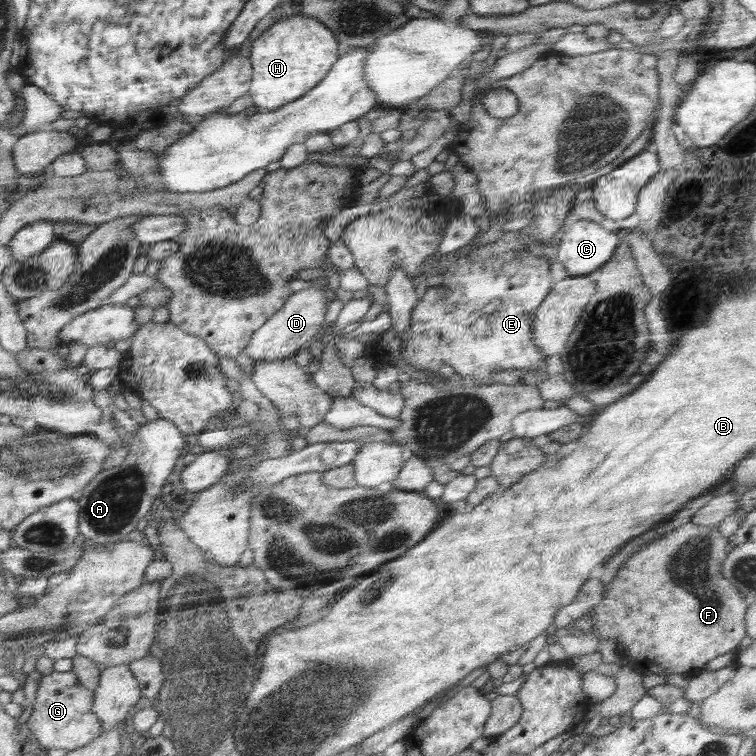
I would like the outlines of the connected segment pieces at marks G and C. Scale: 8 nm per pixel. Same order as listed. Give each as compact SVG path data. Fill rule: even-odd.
M53 671L42 675L39 682L36 698L32 701L34 715L25 724L41 747L75 751L100 735L103 721L94 712L95 691L82 686L76 673Z
M577 220L574 224L566 227L558 246L556 260L564 265L565 270L571 276L588 275L590 272L598 270L612 258L622 237L623 235L618 231L607 231L604 229L600 222Z

